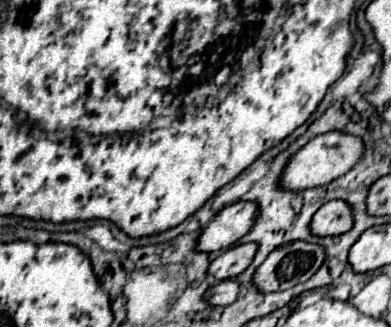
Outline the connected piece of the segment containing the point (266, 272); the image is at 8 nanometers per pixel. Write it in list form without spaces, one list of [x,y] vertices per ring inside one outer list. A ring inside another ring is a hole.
[[[292,241],[276,247],[254,273],[254,283],[260,291],[286,291],[308,281],[324,263],[324,247],[308,241]]]

